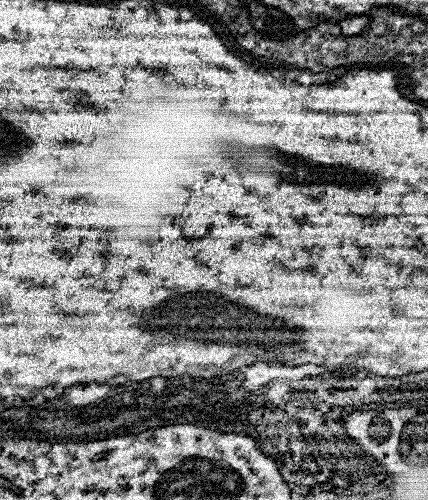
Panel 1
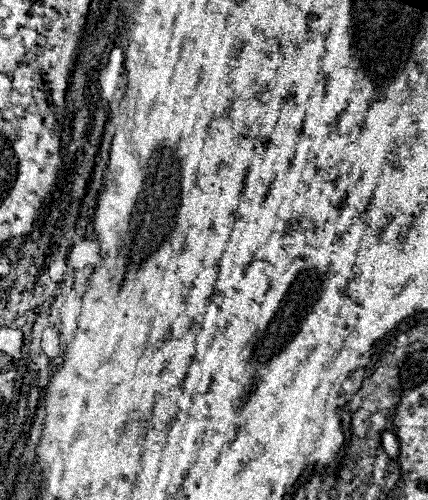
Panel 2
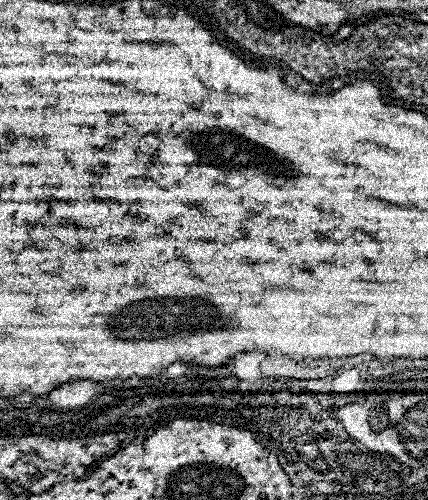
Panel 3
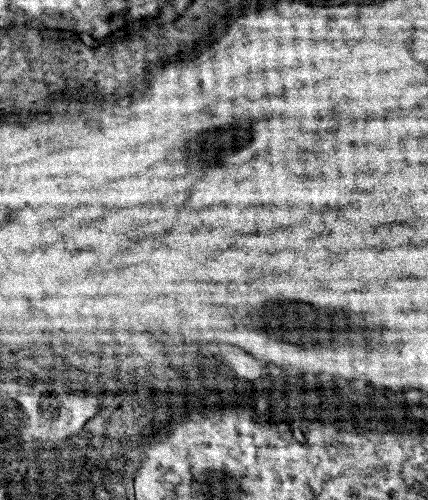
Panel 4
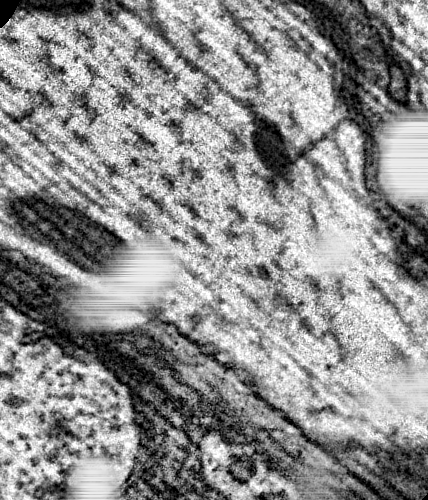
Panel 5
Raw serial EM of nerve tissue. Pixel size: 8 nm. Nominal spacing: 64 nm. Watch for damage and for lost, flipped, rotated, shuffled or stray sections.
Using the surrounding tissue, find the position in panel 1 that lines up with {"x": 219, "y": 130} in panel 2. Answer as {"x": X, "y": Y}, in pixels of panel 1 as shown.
{"x": 96, "y": 278}

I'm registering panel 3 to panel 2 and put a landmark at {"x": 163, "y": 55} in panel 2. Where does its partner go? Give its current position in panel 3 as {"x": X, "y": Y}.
{"x": 40, "y": 353}

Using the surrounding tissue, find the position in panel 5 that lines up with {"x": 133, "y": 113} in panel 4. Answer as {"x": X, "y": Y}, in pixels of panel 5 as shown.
{"x": 363, "y": 197}

